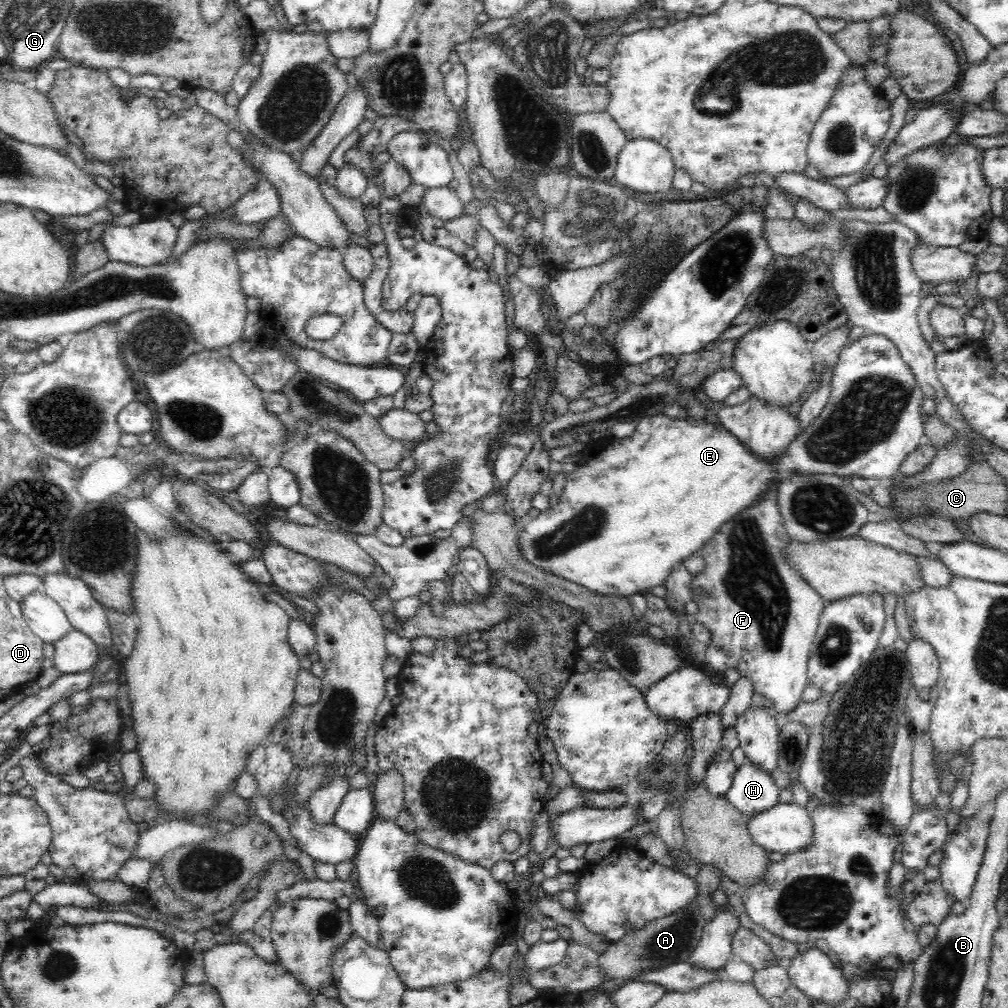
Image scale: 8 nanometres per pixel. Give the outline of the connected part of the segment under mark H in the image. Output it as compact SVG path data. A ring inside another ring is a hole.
M746 759L733 774L732 786L726 798L742 816L748 818L778 806L779 793L774 779Z

